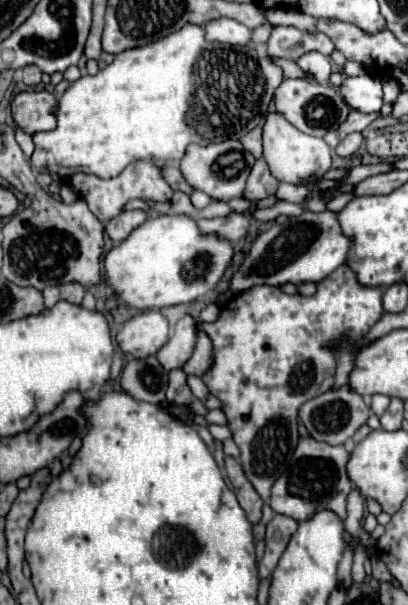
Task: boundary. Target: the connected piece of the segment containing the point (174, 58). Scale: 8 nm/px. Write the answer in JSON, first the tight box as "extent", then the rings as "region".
{"extent":[30,23,284,179],"region":[[[186,23],[180,31],[174,31],[156,43],[122,51],[108,67],[98,71],[98,75],[80,77],[60,97],[56,109],[58,127],[54,131],[34,135],[36,151],[30,165],[56,177],[82,171],[110,179],[138,159],[160,163],[180,161],[190,143],[204,145],[220,143],[230,137],[242,139],[266,117],[272,95],[284,79],[282,69],[270,61],[264,45],[250,43],[246,47],[230,47],[208,43],[204,35],[206,31],[202,25]]]}

